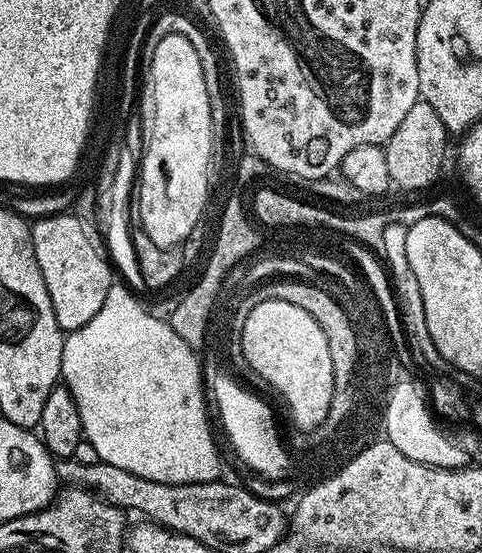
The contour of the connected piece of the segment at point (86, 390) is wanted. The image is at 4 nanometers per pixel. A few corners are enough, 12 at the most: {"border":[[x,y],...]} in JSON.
{"border":[[114,283],[61,373],[100,460],[221,476],[197,350]]}

